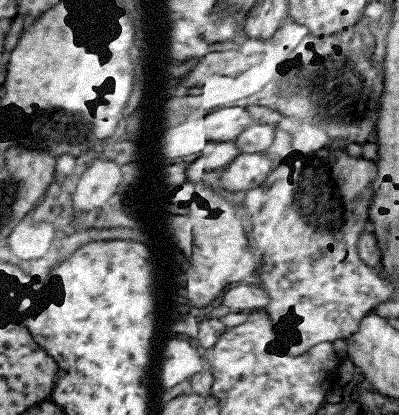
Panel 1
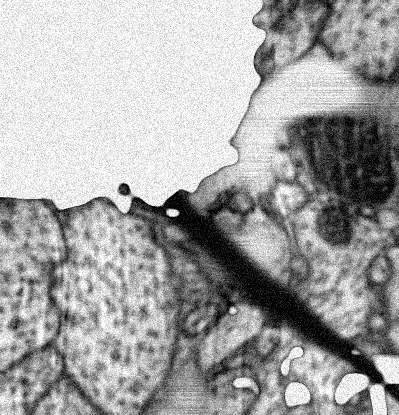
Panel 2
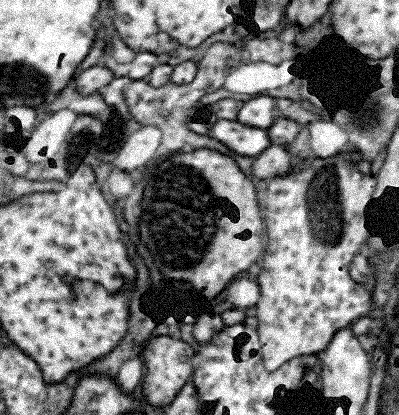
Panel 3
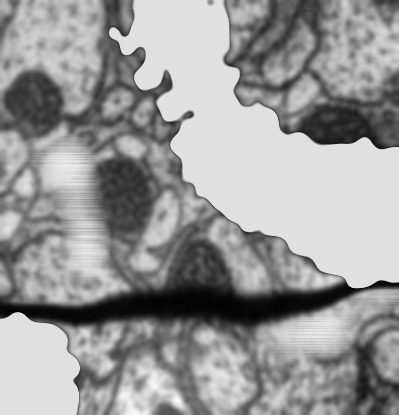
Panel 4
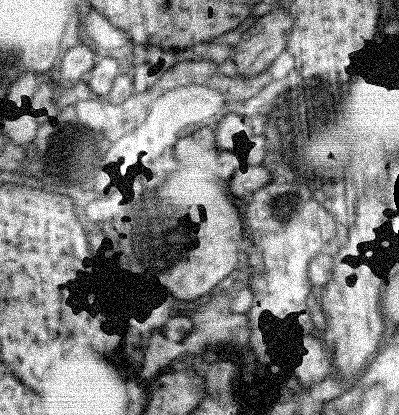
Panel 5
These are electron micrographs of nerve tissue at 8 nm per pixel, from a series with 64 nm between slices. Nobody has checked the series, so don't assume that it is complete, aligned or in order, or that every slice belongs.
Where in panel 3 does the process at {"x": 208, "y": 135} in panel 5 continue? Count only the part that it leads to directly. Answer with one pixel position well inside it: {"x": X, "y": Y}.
{"x": 227, "y": 109}

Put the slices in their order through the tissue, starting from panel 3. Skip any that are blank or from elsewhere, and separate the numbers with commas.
3, 1, 4, 2, 5

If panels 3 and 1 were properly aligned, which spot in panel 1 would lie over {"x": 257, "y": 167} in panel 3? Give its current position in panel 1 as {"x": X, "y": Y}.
{"x": 226, "y": 179}

